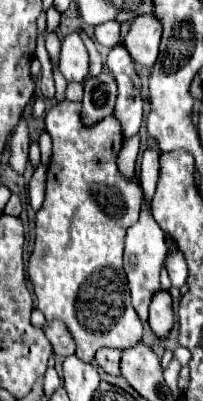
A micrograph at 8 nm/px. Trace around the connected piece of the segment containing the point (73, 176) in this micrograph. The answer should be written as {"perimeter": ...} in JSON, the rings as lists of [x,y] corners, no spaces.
{"perimeter":[[[61,101],[57,103],[49,113],[47,113],[47,119],[45,119],[45,127],[47,127],[47,133],[51,135],[53,139],[53,157],[51,157],[51,163],[49,163],[49,173],[47,173],[47,195],[45,195],[45,203],[43,207],[37,211],[37,241],[35,241],[35,251],[29,259],[29,279],[33,283],[33,289],[35,289],[35,295],[37,295],[37,305],[39,309],[45,313],[47,319],[59,319],[67,325],[67,329],[73,333],[73,339],[77,343],[77,351],[75,355],[85,361],[85,363],[91,363],[95,359],[95,353],[101,349],[101,347],[113,347],[113,349],[129,349],[129,347],[135,347],[141,337],[143,337],[143,323],[141,319],[135,319],[135,311],[133,311],[133,305],[131,305],[131,297],[129,293],[129,287],[127,287],[127,277],[123,273],[123,254],[125,245],[126,230],[133,225],[139,217],[139,211],[141,211],[141,205],[143,205],[143,189],[141,189],[141,181],[137,177],[123,177],[117,169],[117,156],[121,151],[121,143],[123,143],[123,131],[121,131],[121,123],[117,121],[115,115],[109,115],[105,119],[101,119],[99,123],[95,123],[93,127],[83,127],[81,125],[81,105],[79,103],[73,103],[73,101]]]}

